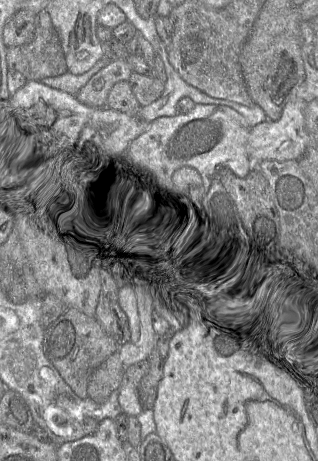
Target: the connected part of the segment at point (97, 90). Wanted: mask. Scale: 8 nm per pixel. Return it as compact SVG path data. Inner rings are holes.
M124 59L110 60L88 80L75 97L83 104L105 107L107 95L112 86L119 81L128 81L132 72Z

